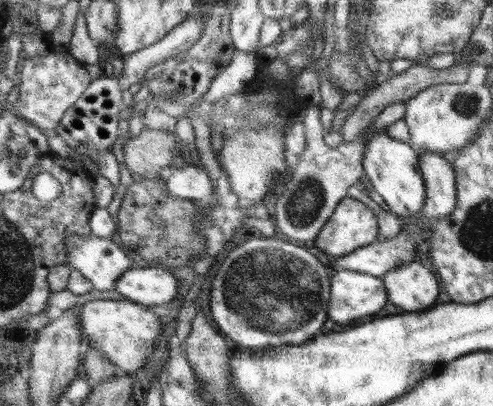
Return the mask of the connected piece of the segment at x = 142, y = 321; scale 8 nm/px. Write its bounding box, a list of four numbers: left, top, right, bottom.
[79,299,165,373]

